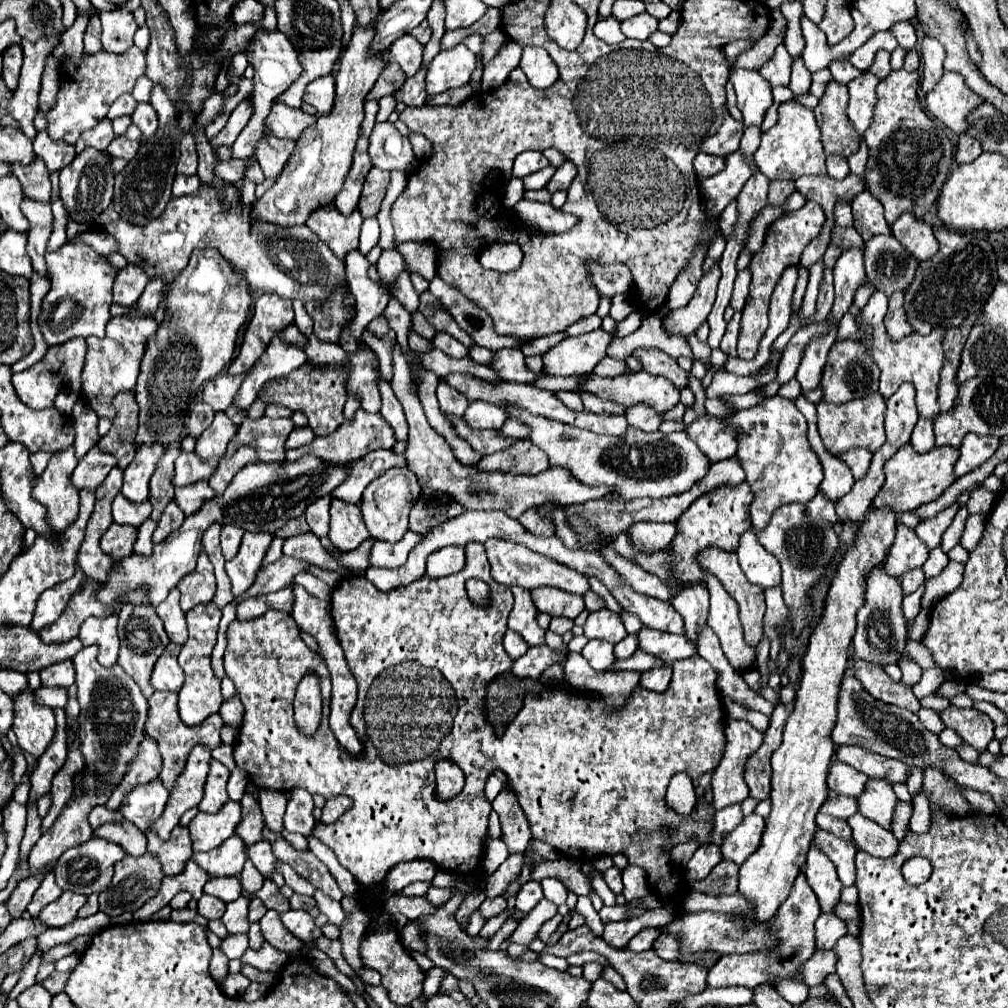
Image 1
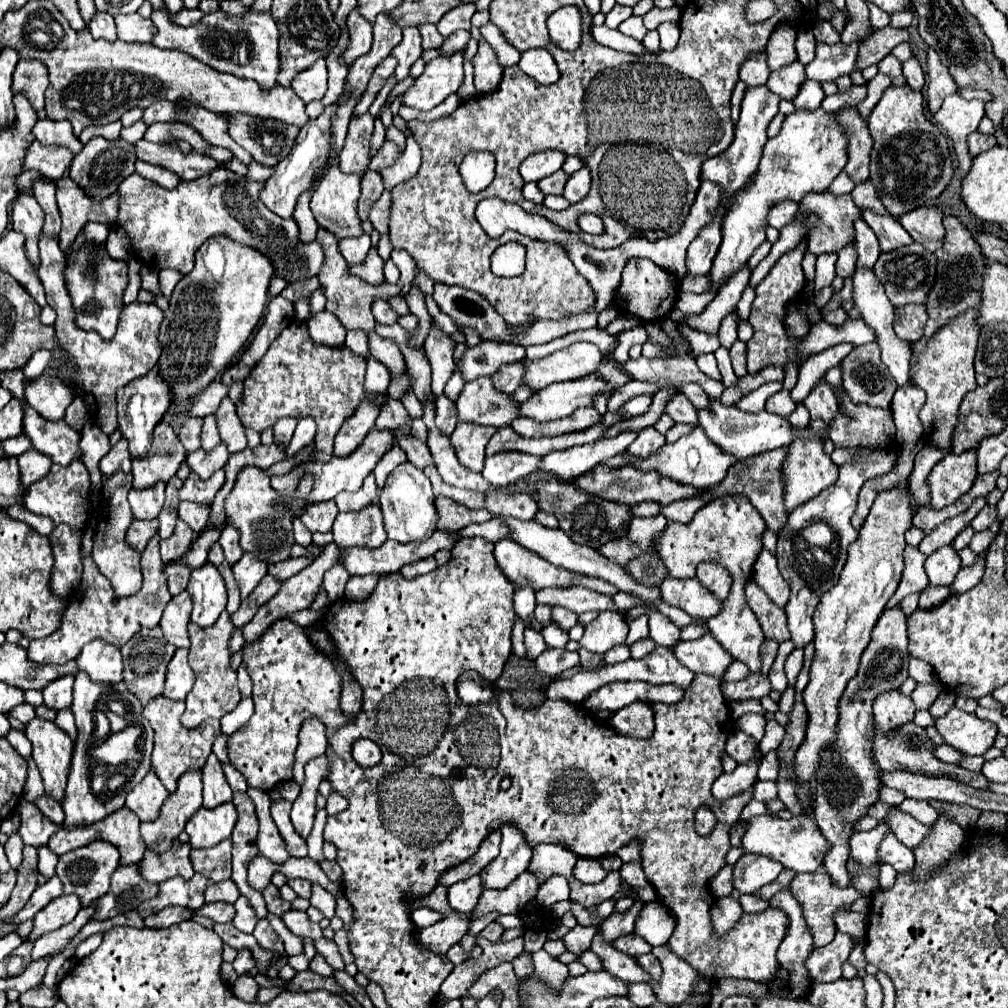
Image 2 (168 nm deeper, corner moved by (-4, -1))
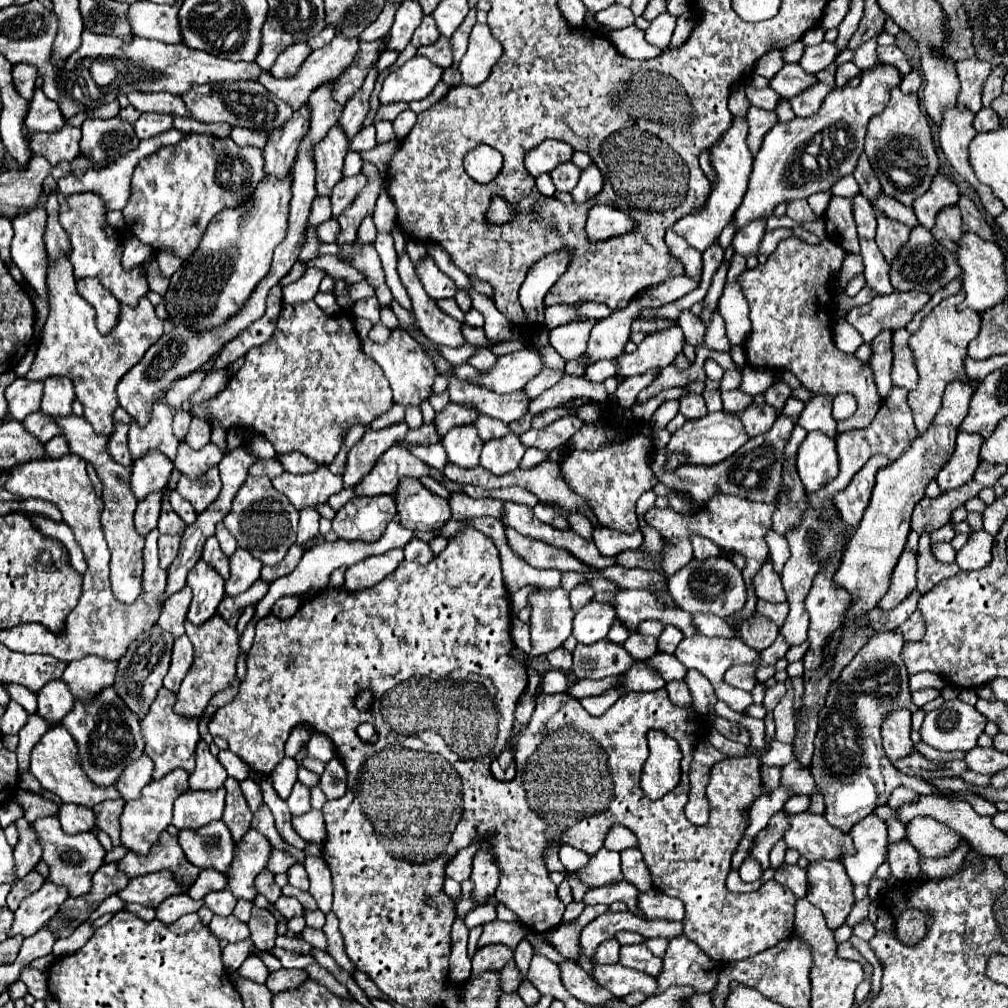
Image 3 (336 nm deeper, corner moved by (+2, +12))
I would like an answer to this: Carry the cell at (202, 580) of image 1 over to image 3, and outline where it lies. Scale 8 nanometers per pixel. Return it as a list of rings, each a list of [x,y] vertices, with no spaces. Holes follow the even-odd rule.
[[[203,559],[189,571],[187,585],[193,591],[193,601],[187,613],[187,619],[195,625],[205,623],[209,617],[215,615],[215,609],[219,601],[223,599],[223,587],[225,581],[213,567],[209,567]]]

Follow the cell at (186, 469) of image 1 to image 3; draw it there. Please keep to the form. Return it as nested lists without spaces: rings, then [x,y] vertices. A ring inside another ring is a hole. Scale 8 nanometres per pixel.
[[[211,467],[205,475],[201,475],[201,479],[191,481],[185,479],[185,475],[179,479],[177,483],[177,491],[193,505],[193,509],[197,513],[205,511],[211,503],[215,503],[219,491],[221,491],[221,479],[219,479],[219,471],[217,467]]]

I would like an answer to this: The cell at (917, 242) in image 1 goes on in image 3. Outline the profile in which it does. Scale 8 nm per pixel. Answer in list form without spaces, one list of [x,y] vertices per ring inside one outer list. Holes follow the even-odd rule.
[[[939,173],[929,191],[925,195],[921,195],[919,199],[915,199],[913,211],[919,219],[919,223],[927,229],[931,229],[935,225],[935,215],[947,207],[947,205],[955,205],[959,201],[959,187],[955,181],[951,181],[949,177],[945,177],[943,173]]]

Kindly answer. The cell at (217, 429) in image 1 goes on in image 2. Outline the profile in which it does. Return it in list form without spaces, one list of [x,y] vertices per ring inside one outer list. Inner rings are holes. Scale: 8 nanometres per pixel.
[[[221,442],[219,446],[215,446],[211,452],[203,452],[201,448],[195,452],[187,454],[187,462],[191,466],[193,472],[199,474],[199,478],[207,480],[215,470],[223,468],[225,462],[229,458],[229,450],[225,446],[225,442]]]

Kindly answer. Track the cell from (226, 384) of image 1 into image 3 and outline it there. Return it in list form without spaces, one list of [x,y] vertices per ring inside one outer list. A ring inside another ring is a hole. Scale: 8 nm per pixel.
[[[195,371],[191,375],[183,377],[183,379],[177,379],[177,383],[173,383],[173,387],[169,387],[169,391],[165,391],[163,399],[167,401],[167,405],[171,409],[177,409],[179,411],[181,405],[189,399],[189,395],[195,393],[201,387],[203,379],[205,379],[205,373],[203,371]]]

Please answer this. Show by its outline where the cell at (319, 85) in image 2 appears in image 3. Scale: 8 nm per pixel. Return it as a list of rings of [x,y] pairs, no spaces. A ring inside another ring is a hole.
[[[293,43],[277,57],[277,61],[269,69],[269,73],[273,77],[293,77],[309,53],[311,53],[311,49],[305,43]]]

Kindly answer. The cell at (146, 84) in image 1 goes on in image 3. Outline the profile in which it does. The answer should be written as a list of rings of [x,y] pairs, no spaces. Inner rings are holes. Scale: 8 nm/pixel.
[[[131,91],[129,101],[133,107],[137,107],[141,113],[167,113],[167,115],[185,115],[191,117],[189,111],[185,111],[185,105],[179,95],[171,93],[141,93],[141,91]]]

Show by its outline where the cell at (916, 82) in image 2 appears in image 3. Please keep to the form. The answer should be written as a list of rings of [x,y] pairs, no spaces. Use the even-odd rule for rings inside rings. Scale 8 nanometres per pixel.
[[[911,71],[909,75],[903,77],[901,81],[901,91],[903,93],[917,93],[921,87],[921,75],[917,71]]]

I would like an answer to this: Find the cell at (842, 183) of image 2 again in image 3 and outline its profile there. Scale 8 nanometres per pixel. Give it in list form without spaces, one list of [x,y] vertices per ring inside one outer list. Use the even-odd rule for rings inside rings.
[[[851,175],[839,179],[835,185],[833,185],[833,195],[837,197],[847,197],[847,199],[853,199],[857,193],[859,193],[859,183],[851,179]]]

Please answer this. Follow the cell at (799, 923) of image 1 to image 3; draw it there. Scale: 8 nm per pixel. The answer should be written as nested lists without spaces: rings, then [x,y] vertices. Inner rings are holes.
[[[813,861],[807,867],[809,891],[807,897],[817,905],[827,921],[829,929],[837,929],[845,923],[855,903],[853,883],[845,873],[841,861]]]

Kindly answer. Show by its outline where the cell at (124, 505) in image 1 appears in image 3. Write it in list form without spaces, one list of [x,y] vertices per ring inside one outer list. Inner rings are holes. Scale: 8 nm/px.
[[[149,451],[149,455],[137,459],[131,473],[131,489],[137,499],[143,499],[153,491],[161,491],[169,483],[171,471],[173,461],[165,459],[161,451]]]

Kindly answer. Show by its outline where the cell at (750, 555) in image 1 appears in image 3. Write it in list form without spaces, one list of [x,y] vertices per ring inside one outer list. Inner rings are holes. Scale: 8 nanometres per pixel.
[[[769,561],[753,577],[753,589],[755,589],[755,595],[763,601],[769,601],[769,603],[785,601],[785,591],[783,591],[783,585],[781,585],[781,577],[775,575]]]

